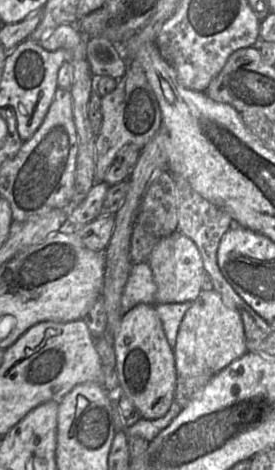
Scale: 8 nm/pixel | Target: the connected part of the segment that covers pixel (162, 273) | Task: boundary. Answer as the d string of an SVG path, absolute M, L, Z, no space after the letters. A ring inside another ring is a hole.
M175 231L159 240L147 262L157 286L157 304L193 302L202 292L205 273L202 257L195 243L181 232Z

